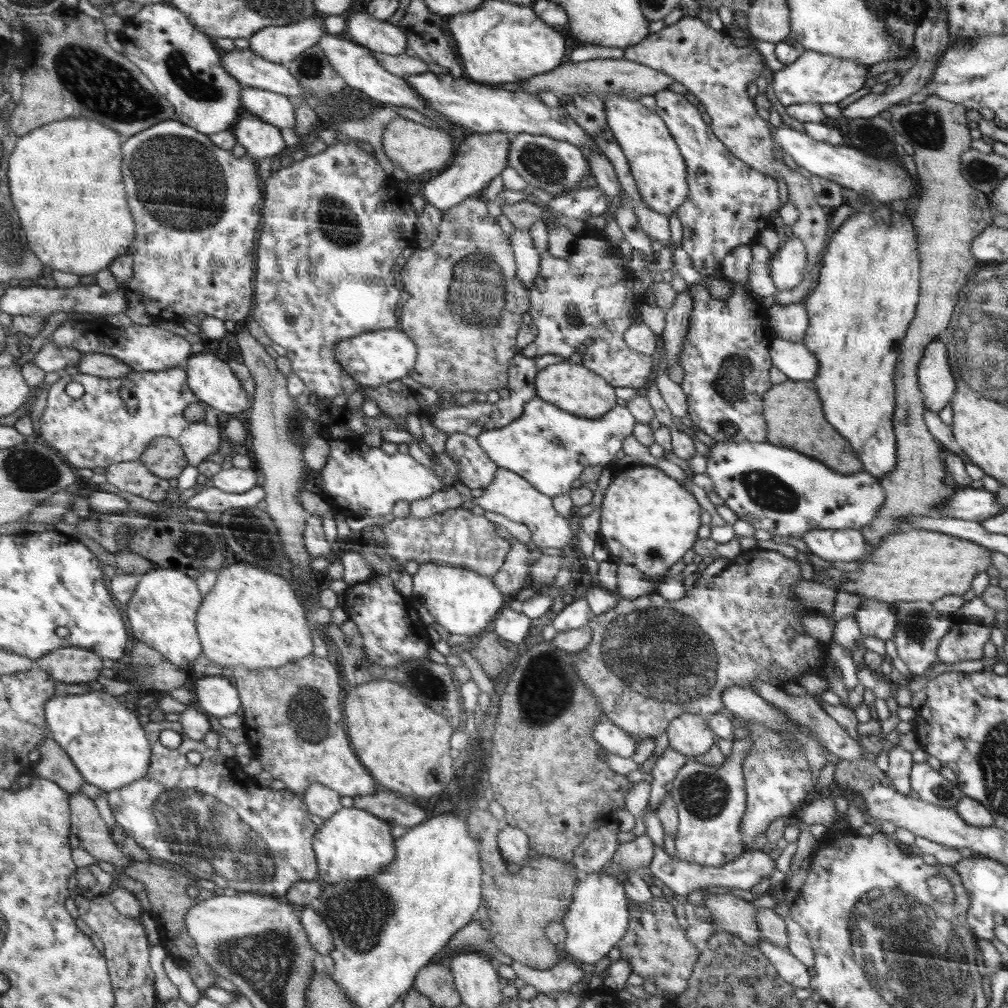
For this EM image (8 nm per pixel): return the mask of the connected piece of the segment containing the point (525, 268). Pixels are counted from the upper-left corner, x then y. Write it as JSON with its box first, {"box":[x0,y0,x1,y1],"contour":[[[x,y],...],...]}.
{"box":[511,230,540,290],"contour":[[[515,230],[511,235],[518,265],[518,278],[520,278],[523,288],[530,290],[539,272],[540,255],[534,248],[529,230]]]}

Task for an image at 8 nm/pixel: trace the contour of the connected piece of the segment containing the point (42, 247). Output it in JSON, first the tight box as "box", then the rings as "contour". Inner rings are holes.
{"box":[9,117,138,275],"contour":[[[78,117],[47,124],[46,126],[36,128],[27,136],[20,137],[14,155],[11,157],[11,168],[9,178],[11,179],[11,189],[14,192],[14,200],[18,206],[18,212],[22,210],[22,222],[24,228],[30,230],[30,242],[34,252],[50,266],[54,266],[57,271],[72,273],[75,275],[95,275],[105,268],[112,266],[112,262],[120,256],[135,253],[136,234],[138,234],[138,223],[135,214],[132,213],[130,202],[128,202],[128,192],[126,192],[126,184],[124,184],[124,144],[126,144],[126,136],[122,136],[120,132],[116,132],[114,128],[98,122],[98,120],[90,120],[91,117]]]}

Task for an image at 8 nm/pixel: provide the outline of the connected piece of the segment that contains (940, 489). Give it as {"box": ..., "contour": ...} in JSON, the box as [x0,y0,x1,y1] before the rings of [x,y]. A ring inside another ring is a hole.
{"box":[860,94,994,548],"contour":[[[936,94],[926,95],[927,99],[922,103],[907,102],[906,105],[892,104],[888,107],[892,114],[891,124],[897,136],[902,141],[907,141],[914,149],[914,162],[920,178],[923,191],[920,192],[919,202],[916,213],[912,216],[914,229],[916,229],[916,243],[918,243],[918,253],[920,253],[920,296],[915,310],[915,317],[910,322],[905,339],[898,352],[898,362],[896,362],[896,372],[894,372],[894,385],[896,385],[896,406],[893,414],[893,430],[896,434],[896,465],[894,469],[879,479],[883,485],[885,500],[880,508],[879,516],[872,520],[872,523],[860,532],[872,548],[880,545],[887,535],[892,532],[900,532],[907,529],[907,524],[902,524],[906,516],[931,516],[935,514],[935,509],[942,506],[954,492],[956,487],[953,484],[944,484],[944,468],[938,460],[938,444],[934,434],[927,428],[926,406],[923,404],[923,393],[919,387],[918,368],[923,360],[923,354],[927,346],[948,330],[948,324],[954,314],[954,304],[958,302],[960,288],[966,282],[968,272],[976,268],[976,260],[972,258],[971,244],[974,240],[988,228],[993,222],[994,215],[989,209],[988,202],[983,195],[968,184],[966,178],[962,176],[962,155],[970,150],[970,136],[966,128],[966,118],[964,118],[964,106],[954,104],[948,100],[938,98]]]}

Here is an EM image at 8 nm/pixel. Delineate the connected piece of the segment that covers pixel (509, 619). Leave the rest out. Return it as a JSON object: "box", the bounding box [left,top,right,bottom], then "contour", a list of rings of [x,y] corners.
{"box":[492,605,532,644],"contour":[[[510,605],[496,616],[492,631],[513,644],[522,644],[530,634],[532,620],[520,612],[517,607]]]}

